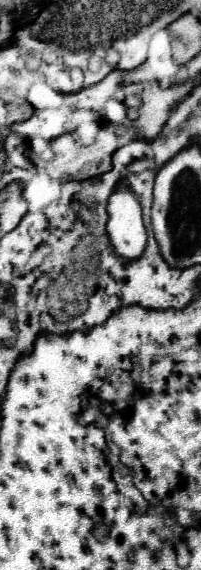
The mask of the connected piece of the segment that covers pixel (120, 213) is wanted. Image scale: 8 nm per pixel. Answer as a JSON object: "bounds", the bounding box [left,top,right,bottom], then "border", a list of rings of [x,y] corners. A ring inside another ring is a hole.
{"bounds":[108,182,146,262],"border":[[[120,182],[116,192],[110,196],[108,216],[108,238],[114,254],[126,262],[138,260],[146,250],[146,230],[142,224],[140,204],[128,190],[126,182]]]}

